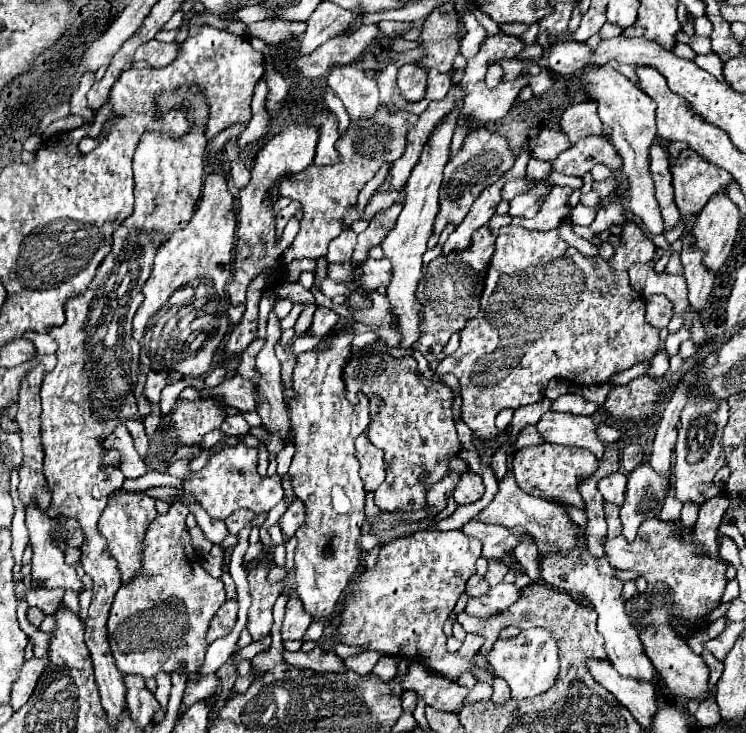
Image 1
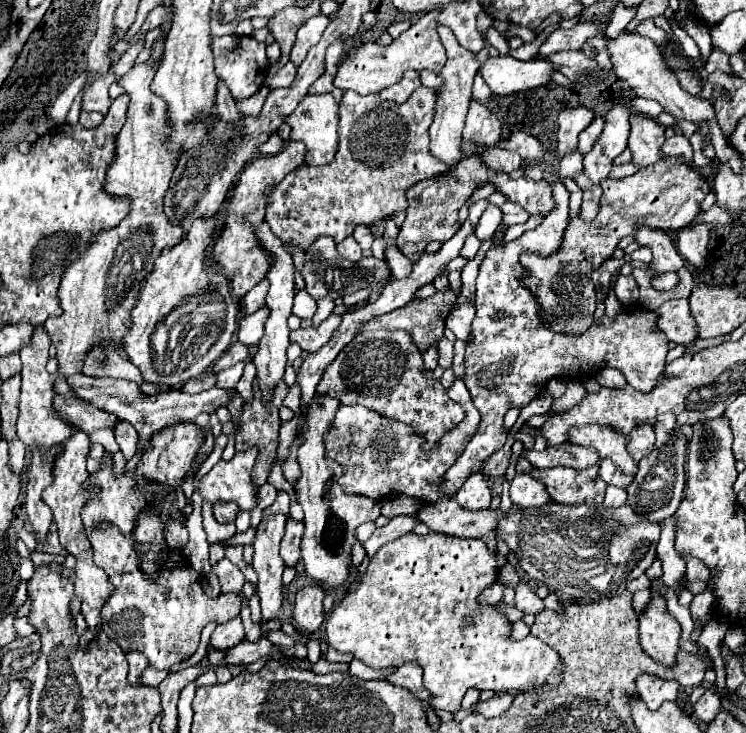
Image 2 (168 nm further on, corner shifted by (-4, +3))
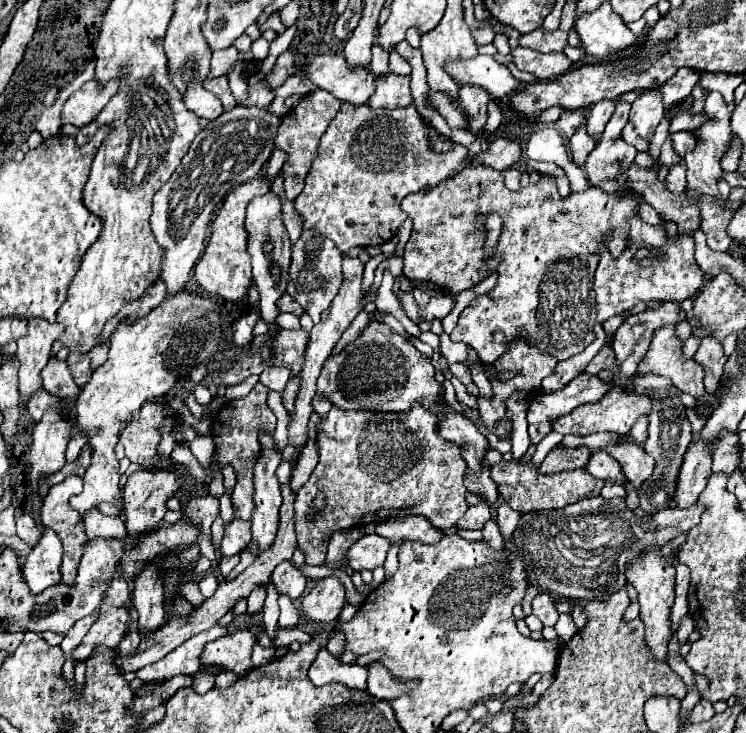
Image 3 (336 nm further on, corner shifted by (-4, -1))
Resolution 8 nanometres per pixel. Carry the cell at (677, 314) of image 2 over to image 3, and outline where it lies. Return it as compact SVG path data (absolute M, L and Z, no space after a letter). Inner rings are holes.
M703 337L693 359L703 365L705 389L707 391L717 391L717 385L723 377L723 365L727 361L727 357L721 349L721 343L717 343L713 337Z

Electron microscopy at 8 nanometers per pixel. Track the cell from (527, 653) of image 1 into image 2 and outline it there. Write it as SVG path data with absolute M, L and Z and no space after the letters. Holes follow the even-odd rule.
M409 533L409 535L403 535L391 543L387 543L385 547L381 547L381 551L371 559L369 563L369 569L359 585L357 591L353 593L347 593L335 607L333 611L329 613L327 617L327 625L325 625L325 631L327 631L327 643L329 647L337 649L339 653L351 653L353 657L357 657L359 661L363 661L367 667L373 669L384 669L389 667L399 667L405 663L405 661L419 661L421 667L425 667L425 673L423 673L423 685L425 689L431 693L431 699L427 701L427 705L433 709L433 711L449 711L449 713L457 713L461 709L461 701L463 701L463 695L475 687L479 691L485 691L485 689L491 689L491 691L503 691L503 689L521 689L529 683L535 683L537 689L541 689L543 685L549 685L549 687L557 687L557 679L561 679L561 659L557 659L557 651L553 651L547 643L543 643L541 639L529 634L525 639L521 641L513 641L511 639L511 621L497 609L481 609L481 605L477 603L477 597L483 589L491 587L493 583L497 581L497 561L495 561L495 555L487 549L485 541L483 539L457 539L457 537L451 537L451 535L437 535L437 533L429 533L425 537L421 535L415 535L415 533Z

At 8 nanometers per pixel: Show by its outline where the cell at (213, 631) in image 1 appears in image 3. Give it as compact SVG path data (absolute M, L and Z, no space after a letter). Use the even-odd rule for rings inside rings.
M237 629L235 633L229 633L221 639L207 643L201 655L201 663L203 667L221 665L237 675L245 675L253 667L251 663L253 641L255 641L255 635L249 629Z

